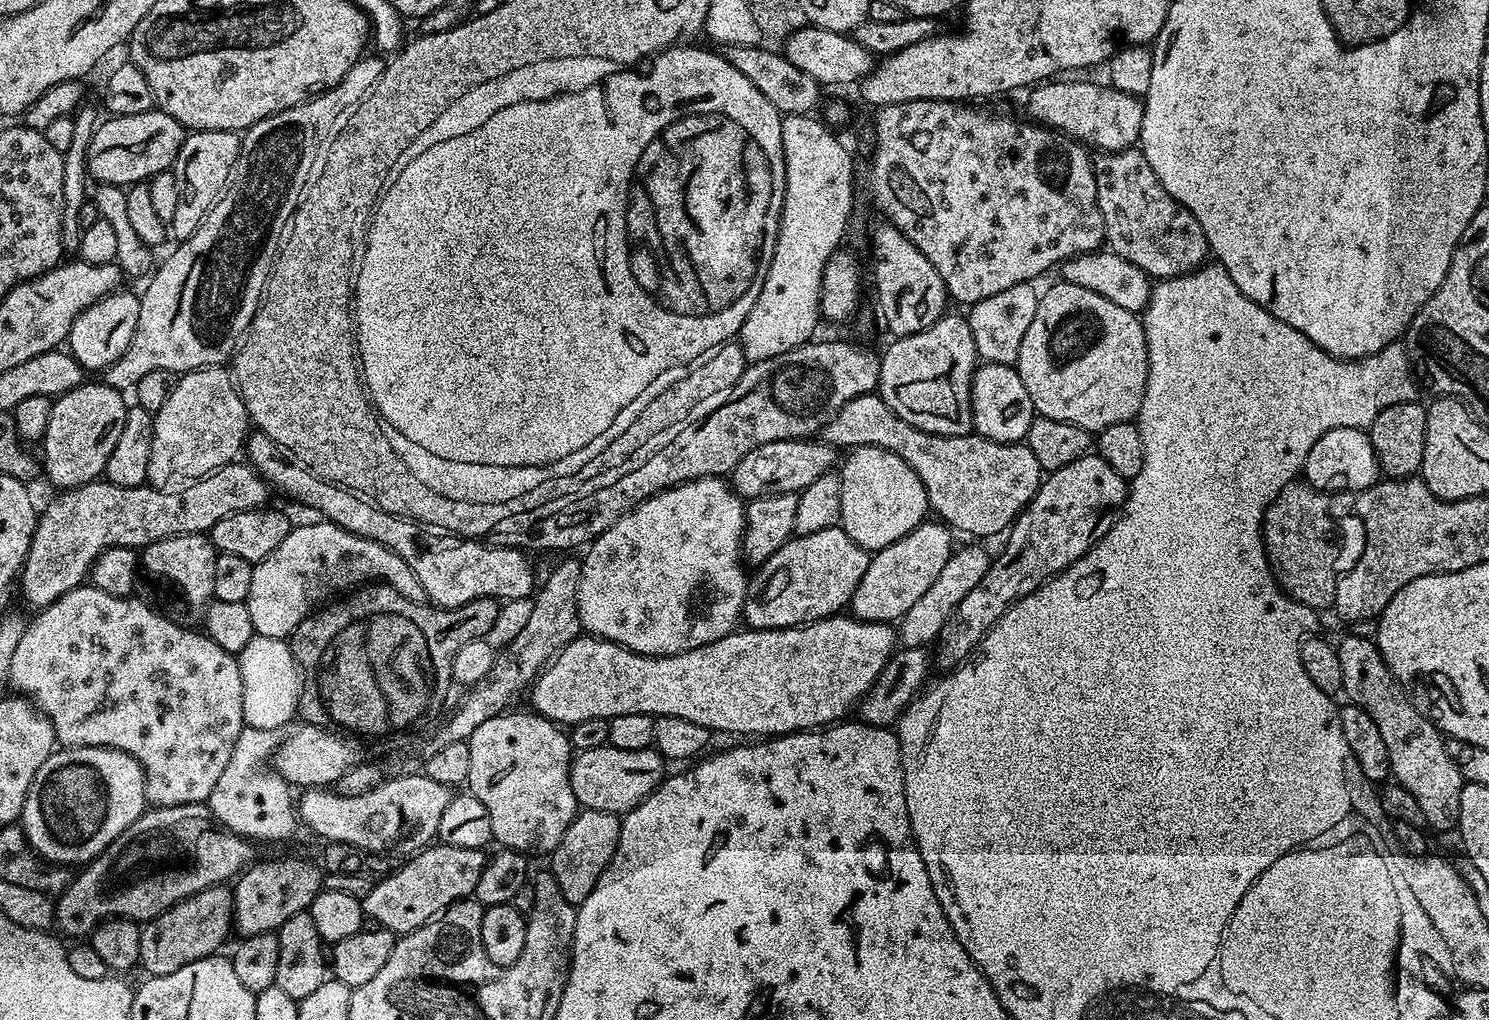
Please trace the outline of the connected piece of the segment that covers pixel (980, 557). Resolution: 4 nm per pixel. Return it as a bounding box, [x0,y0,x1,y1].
[898,546,991,648]

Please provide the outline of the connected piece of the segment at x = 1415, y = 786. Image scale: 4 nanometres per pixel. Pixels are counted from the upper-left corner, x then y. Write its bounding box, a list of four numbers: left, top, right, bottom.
[1336,636,1465,832]

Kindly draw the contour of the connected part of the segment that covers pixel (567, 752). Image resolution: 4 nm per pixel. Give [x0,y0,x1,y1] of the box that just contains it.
[466,710,578,854]

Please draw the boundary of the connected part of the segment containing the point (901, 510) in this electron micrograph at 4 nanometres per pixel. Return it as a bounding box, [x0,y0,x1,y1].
[839,448,928,554]

